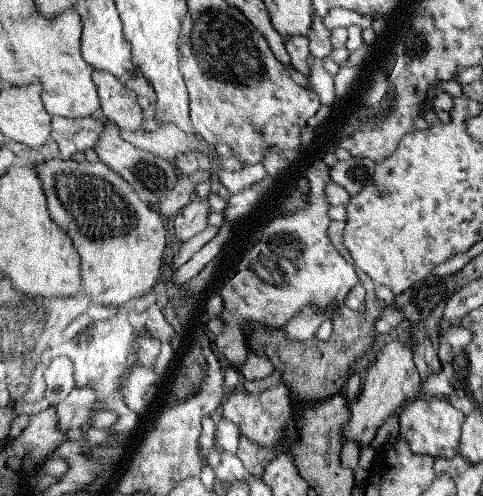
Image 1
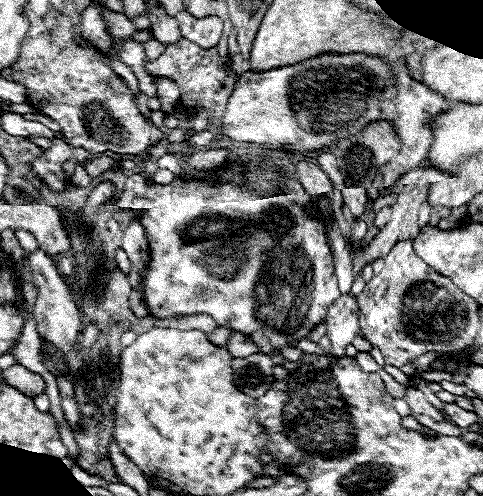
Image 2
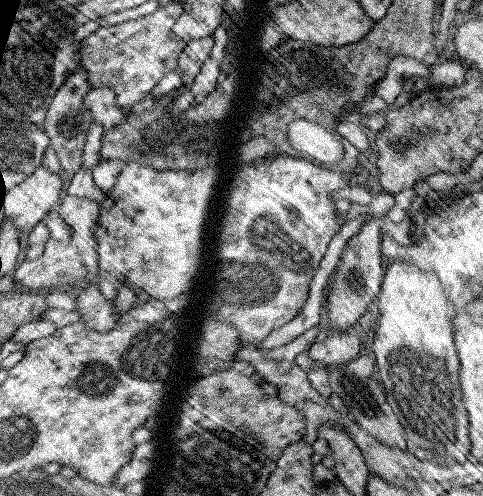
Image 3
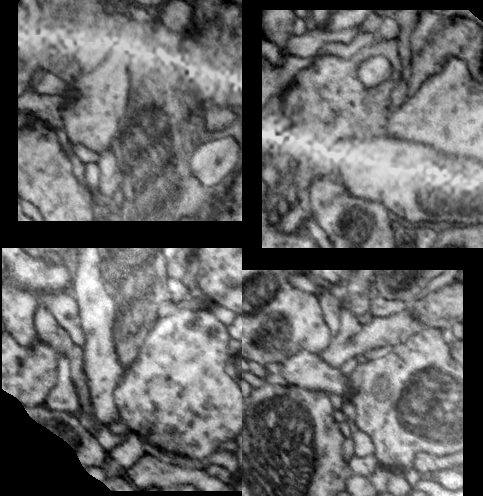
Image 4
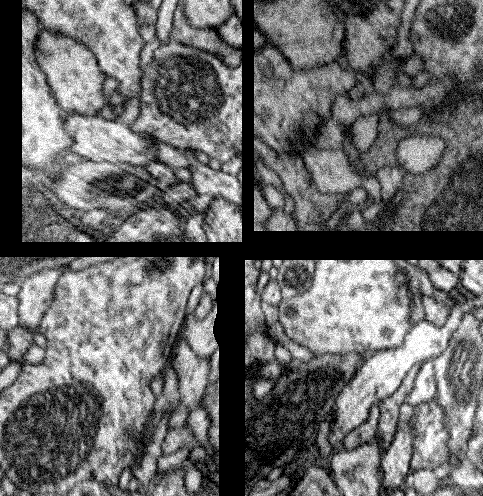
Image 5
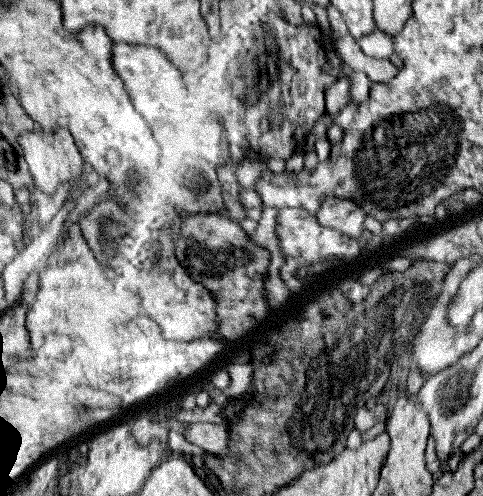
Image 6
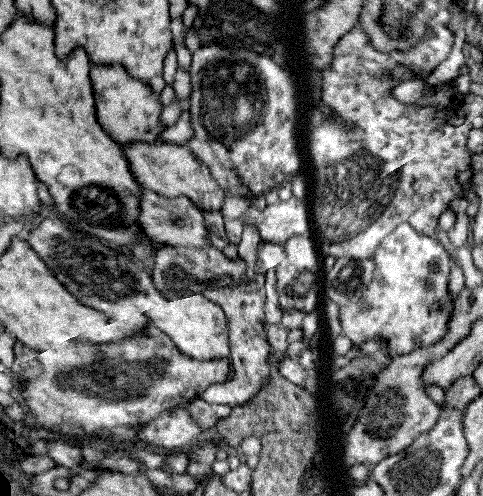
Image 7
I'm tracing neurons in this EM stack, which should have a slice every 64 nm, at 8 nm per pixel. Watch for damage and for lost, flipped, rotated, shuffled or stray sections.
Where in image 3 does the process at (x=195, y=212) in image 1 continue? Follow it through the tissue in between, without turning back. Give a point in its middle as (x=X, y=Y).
(x=339, y=347)

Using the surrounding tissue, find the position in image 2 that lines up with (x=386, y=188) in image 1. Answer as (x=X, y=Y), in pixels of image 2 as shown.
(x=227, y=391)

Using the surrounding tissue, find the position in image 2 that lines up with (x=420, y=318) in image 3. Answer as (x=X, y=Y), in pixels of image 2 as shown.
(x=255, y=105)

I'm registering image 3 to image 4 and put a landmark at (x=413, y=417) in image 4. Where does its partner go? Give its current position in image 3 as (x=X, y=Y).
(x=188, y=447)

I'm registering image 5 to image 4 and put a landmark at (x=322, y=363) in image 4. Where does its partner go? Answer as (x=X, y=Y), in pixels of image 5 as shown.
(x=237, y=192)

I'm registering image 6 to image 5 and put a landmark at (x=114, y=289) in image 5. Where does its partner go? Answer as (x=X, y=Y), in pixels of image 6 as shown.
(x=461, y=19)

